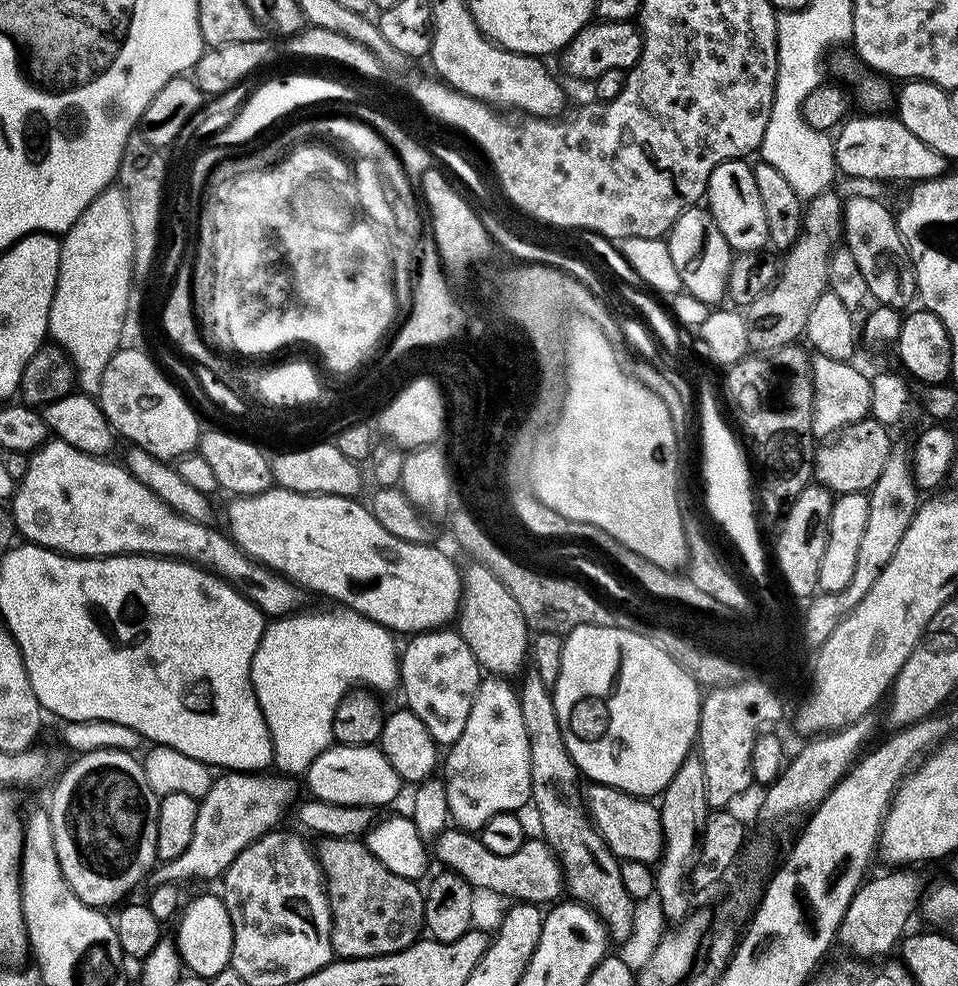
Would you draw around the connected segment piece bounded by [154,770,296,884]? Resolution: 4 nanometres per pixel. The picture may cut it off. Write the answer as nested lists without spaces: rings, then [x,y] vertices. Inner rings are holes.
[[[235,770],[217,775],[210,790],[198,803],[198,818],[194,818],[194,838],[190,838],[190,846],[186,846],[178,858],[165,860],[155,869],[157,881],[171,884],[180,880],[219,879],[238,853],[257,838],[273,831],[288,806],[290,808],[295,803],[296,784],[292,781],[295,779],[284,774],[268,775],[266,772]]]

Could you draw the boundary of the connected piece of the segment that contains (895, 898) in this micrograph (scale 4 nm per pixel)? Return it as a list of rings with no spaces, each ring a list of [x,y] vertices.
[[[888,870],[888,873],[885,874],[885,876],[876,876],[873,878],[865,879],[864,883],[861,884],[859,890],[854,894],[854,898],[850,902],[850,906],[846,910],[846,914],[842,918],[842,922],[840,923],[840,931],[838,933],[838,940],[839,943],[844,943],[846,947],[849,948],[851,955],[853,957],[859,958],[861,961],[864,962],[872,962],[875,961],[877,958],[884,958],[887,956],[884,956],[887,954],[888,951],[891,950],[892,947],[899,945],[901,943],[902,937],[905,935],[906,929],[904,929],[904,919],[907,918],[908,915],[911,914],[912,911],[917,911],[918,908],[918,901],[921,899],[922,896],[922,887],[920,888],[920,880],[918,877],[915,876],[915,871],[912,870]]]

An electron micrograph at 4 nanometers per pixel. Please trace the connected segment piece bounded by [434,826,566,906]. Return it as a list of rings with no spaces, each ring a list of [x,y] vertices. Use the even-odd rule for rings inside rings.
[[[449,826],[444,829],[441,836],[436,837],[434,856],[444,863],[441,865],[445,869],[466,878],[466,882],[472,889],[482,887],[494,890],[495,893],[508,897],[512,902],[548,906],[559,901],[565,891],[564,870],[543,839],[535,839],[525,839],[524,844],[518,846],[518,850],[514,850],[514,854],[494,854],[486,850],[486,846],[475,831]]]

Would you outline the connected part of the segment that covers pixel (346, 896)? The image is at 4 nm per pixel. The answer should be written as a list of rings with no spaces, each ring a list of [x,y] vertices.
[[[329,836],[320,842],[318,859],[332,905],[332,950],[337,957],[390,955],[421,938],[425,931],[424,894],[413,881],[386,870],[363,839]]]

